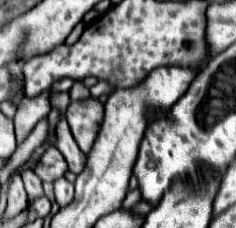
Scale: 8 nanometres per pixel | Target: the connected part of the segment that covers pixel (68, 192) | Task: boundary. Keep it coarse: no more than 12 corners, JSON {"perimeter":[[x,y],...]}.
{"perimeter":[[63,177],[55,183],[59,207],[73,201],[73,185]]}

